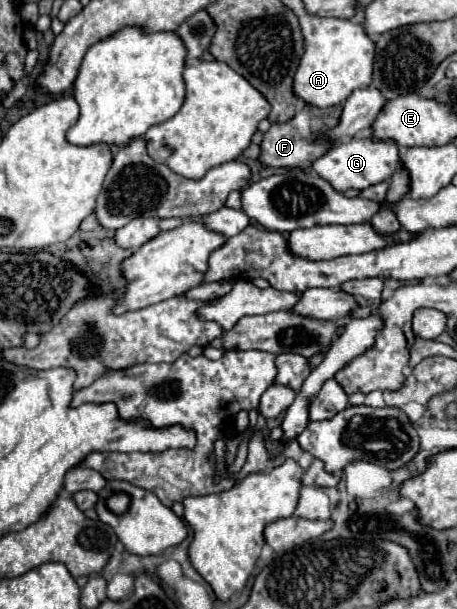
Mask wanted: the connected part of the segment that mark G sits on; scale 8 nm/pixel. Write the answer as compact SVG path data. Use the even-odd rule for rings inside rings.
M363 138L363 140L347 140L341 144L335 144L325 156L313 162L313 170L323 180L329 180L329 184L337 192L345 192L349 188L365 190L373 184L387 180L395 172L397 164L399 164L399 146L393 144L393 140Z

